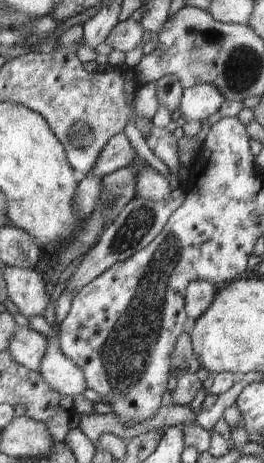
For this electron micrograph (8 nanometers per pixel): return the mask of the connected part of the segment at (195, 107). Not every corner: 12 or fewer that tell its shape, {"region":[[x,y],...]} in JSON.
{"region":[[201,83],[183,90],[178,108],[186,122],[206,122],[224,99]]}

